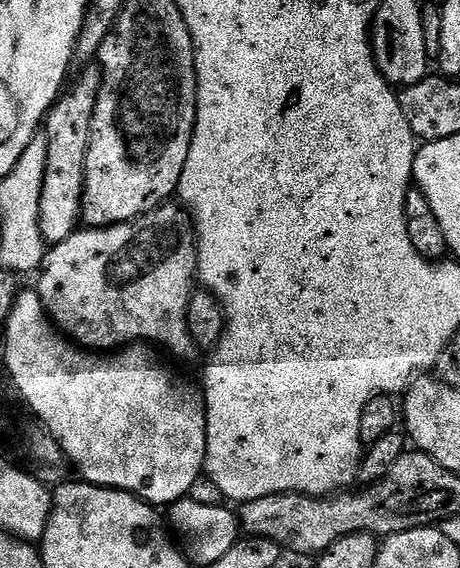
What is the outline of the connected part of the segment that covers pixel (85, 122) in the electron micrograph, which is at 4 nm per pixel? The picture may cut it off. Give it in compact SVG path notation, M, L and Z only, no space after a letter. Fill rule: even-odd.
M96 65L79 68L80 76L65 86L61 96L52 104L42 124L48 138L46 145L45 175L42 177L41 203L38 205L38 228L45 244L55 245L66 241L81 226L80 202L84 196L84 166L90 121L94 117L94 105L104 84L104 72Z

